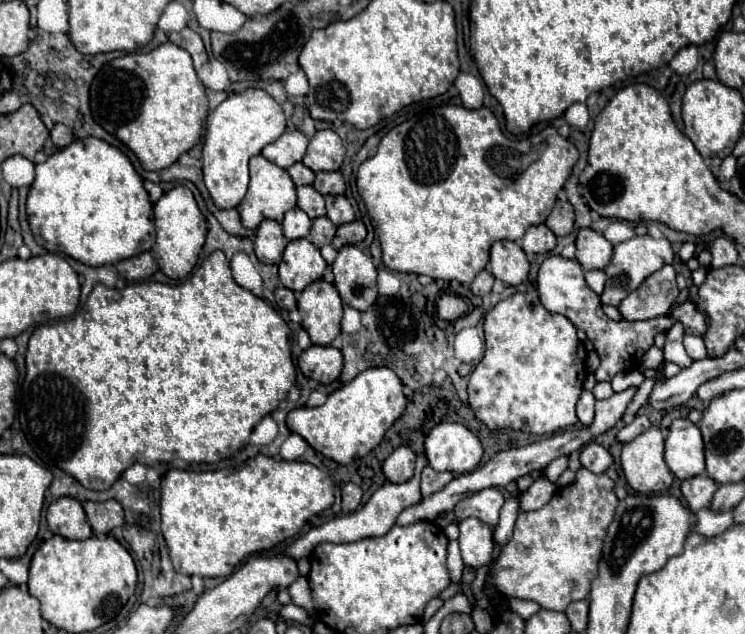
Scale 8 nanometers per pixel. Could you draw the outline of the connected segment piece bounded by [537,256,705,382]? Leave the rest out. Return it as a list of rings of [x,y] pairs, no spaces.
[[[547,256],[543,264],[539,266],[539,278],[537,278],[537,290],[543,306],[553,312],[553,314],[563,314],[567,316],[577,328],[587,332],[587,338],[593,342],[599,358],[600,366],[594,373],[597,382],[611,380],[617,372],[633,370],[641,362],[643,354],[653,346],[653,340],[659,332],[667,332],[677,320],[683,322],[687,334],[697,334],[701,336],[705,332],[705,314],[695,310],[693,302],[685,302],[673,310],[671,316],[659,316],[643,322],[627,322],[627,320],[611,320],[605,316],[599,304],[599,296],[587,286],[583,278],[583,268],[577,260],[567,260],[561,256]]]

